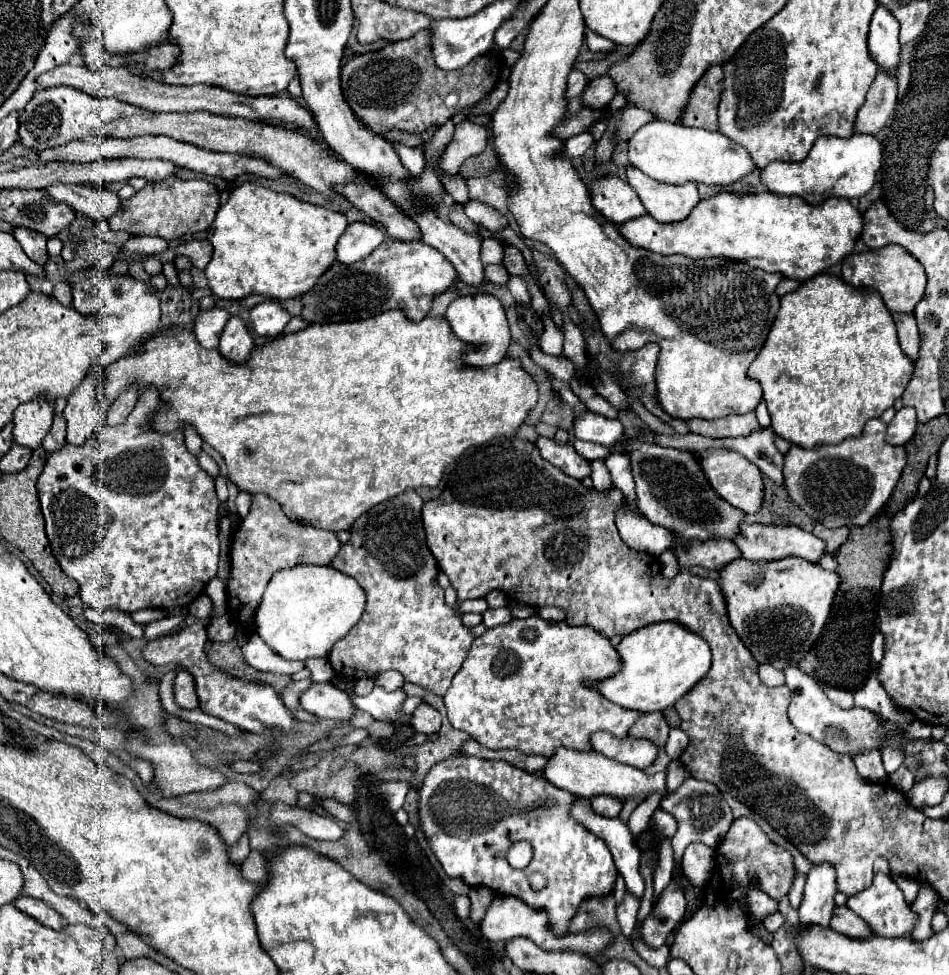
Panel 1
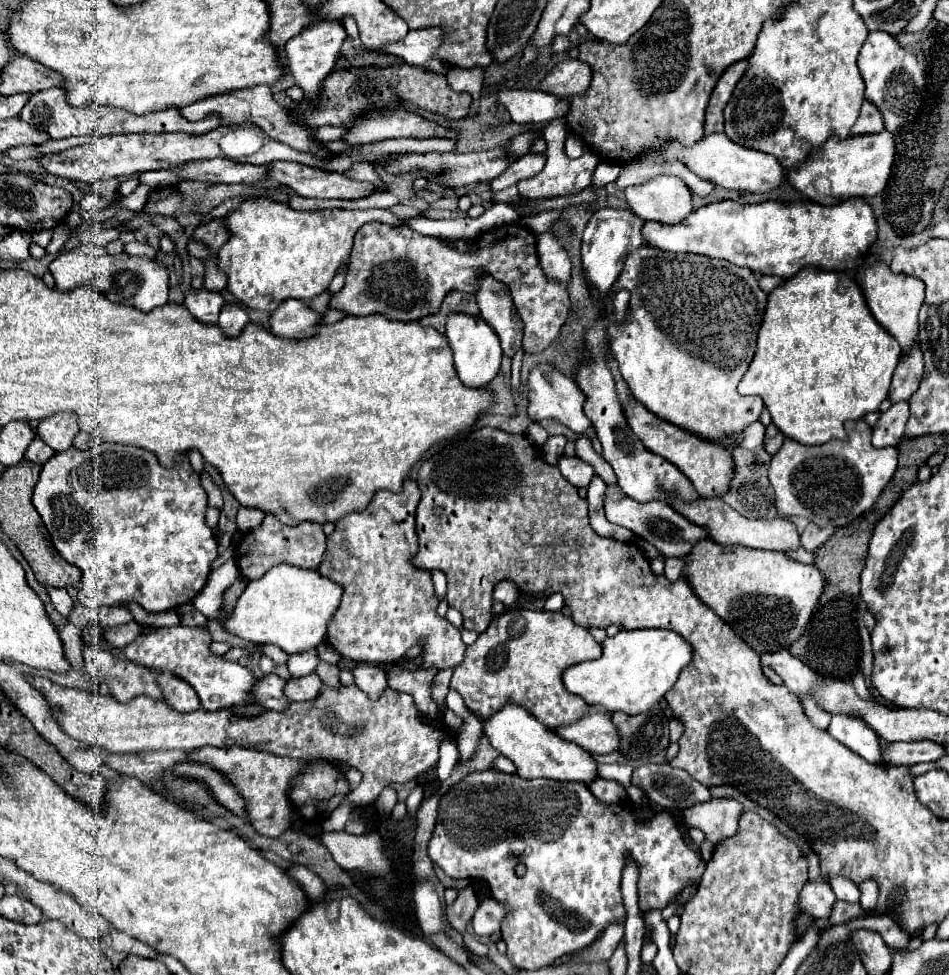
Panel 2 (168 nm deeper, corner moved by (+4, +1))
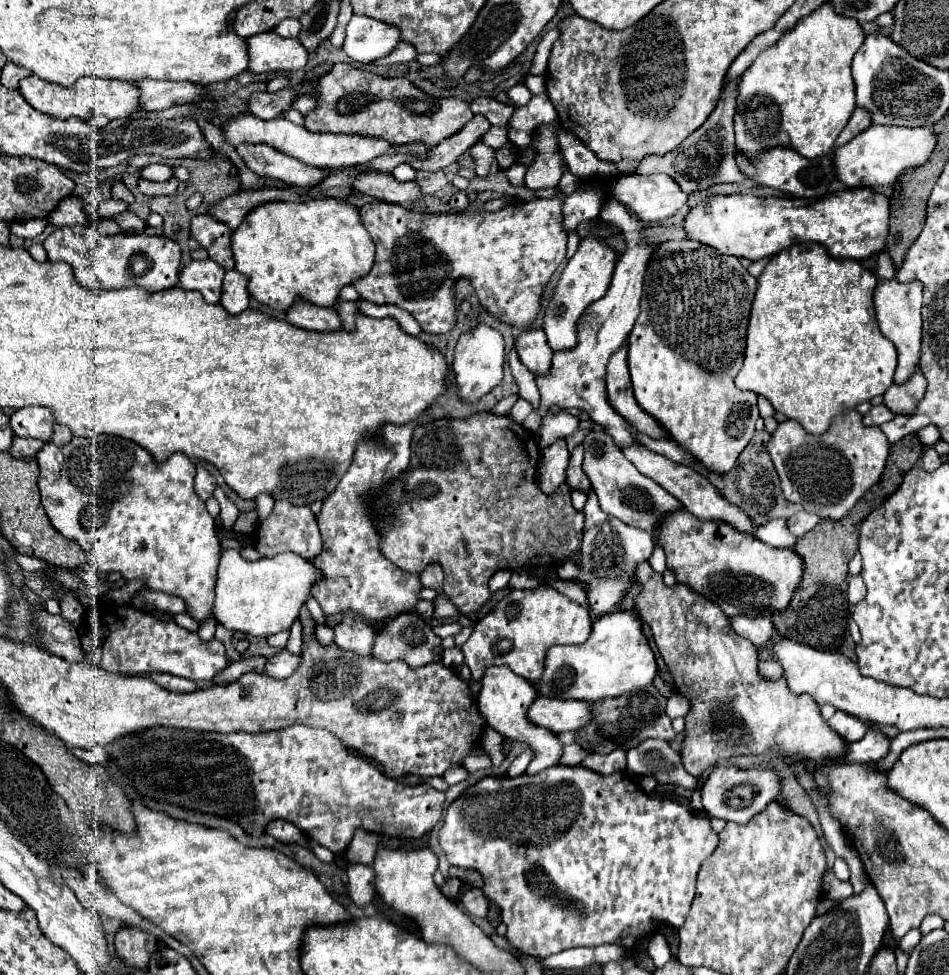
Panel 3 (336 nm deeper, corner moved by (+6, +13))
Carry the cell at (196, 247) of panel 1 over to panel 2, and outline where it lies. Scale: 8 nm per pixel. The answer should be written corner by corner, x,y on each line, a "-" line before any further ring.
212,219
212,221
204,223
204,225
198,225
194,229
192,237
206,243
208,249
212,249
212,251
220,251
220,247
228,241
230,235
228,235
228,227
224,225
222,219

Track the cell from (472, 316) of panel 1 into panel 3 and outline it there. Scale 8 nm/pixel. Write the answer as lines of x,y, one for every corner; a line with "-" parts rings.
476,325
464,331
458,337
454,363
452,363
452,371
456,375
460,397
472,403
472,401
478,401
482,395
486,395
488,391
492,391
502,379
502,363
504,363
504,339
496,329
488,325

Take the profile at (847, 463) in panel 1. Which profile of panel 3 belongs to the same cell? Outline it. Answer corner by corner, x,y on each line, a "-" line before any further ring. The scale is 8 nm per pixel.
848,409
822,435
810,435
792,419
780,423
768,441
768,453
788,501
800,503
806,511
818,513
822,519
842,519
878,483
890,453
890,443
880,427
866,427
862,415
856,409

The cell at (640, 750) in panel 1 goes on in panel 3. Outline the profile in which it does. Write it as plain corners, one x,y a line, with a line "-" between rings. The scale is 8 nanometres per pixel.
538,697
530,707
528,717
550,731
578,731
594,719
592,707
592,701

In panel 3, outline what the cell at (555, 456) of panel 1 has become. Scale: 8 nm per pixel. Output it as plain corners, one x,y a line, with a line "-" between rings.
582,444
577,445
571,452
569,464
566,470
567,480
566,483
572,489
582,489
584,493
590,491
590,481
584,473
582,467
584,461
584,447

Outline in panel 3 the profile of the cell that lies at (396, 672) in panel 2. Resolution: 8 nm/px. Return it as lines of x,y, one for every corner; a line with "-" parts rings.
410,611
410,613
402,613
398,617
394,617
394,621
390,621
390,625
386,625
386,629
382,629
376,635
372,655
378,661
386,661
386,663
392,659
402,659
412,669
416,669
416,667
424,667
428,663
442,661
444,647
442,647
442,639
436,637
434,631
430,629
430,623
426,619
422,619
416,611

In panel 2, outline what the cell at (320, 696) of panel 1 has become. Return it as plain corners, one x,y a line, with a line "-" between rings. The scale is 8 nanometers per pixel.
308,673
304,677
290,677
284,685
284,695
288,701
308,701
318,695
322,689
322,681
316,673

